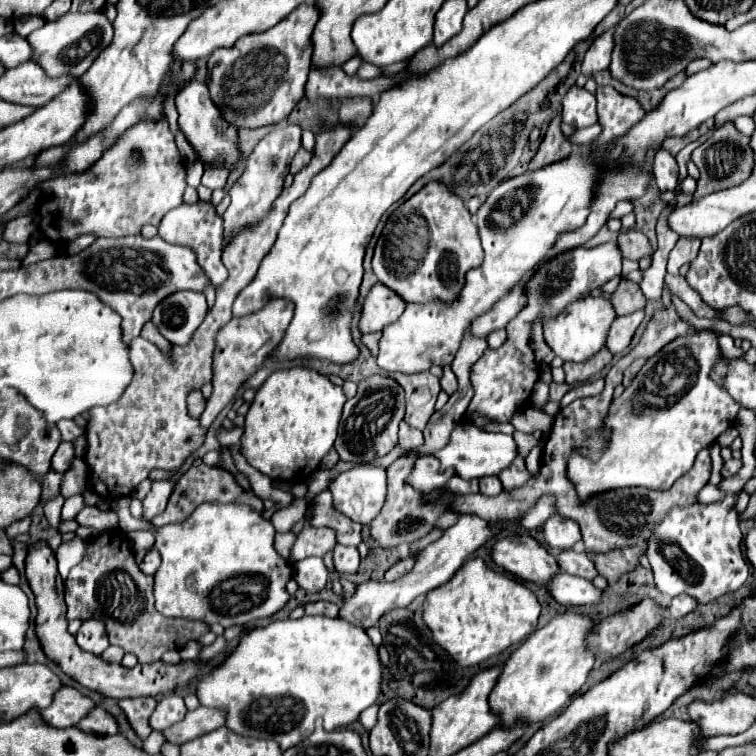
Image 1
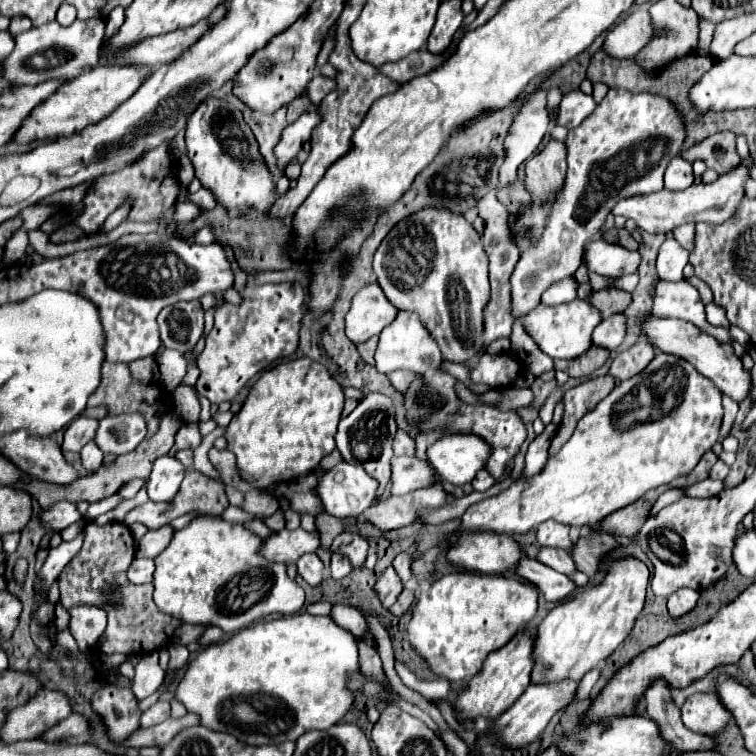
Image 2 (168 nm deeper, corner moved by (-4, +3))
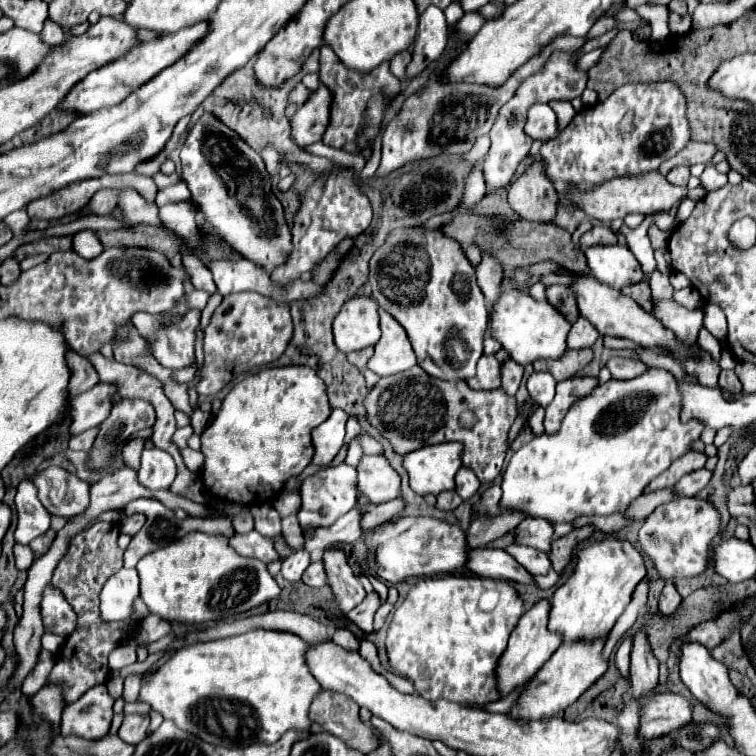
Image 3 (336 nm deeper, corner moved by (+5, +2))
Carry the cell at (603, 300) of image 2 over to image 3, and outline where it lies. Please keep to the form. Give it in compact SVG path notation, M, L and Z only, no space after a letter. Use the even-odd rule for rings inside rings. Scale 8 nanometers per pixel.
M548 286L546 294L548 294L548 302L552 306L556 306L570 322L576 322L580 318L576 294L570 288L566 288L566 286Z

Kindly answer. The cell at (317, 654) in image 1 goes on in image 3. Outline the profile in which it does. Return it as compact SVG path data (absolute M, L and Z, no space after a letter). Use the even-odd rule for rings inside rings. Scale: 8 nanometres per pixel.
M250 630L240 636L196 642L180 648L170 660L166 660L148 684L140 690L140 700L148 702L152 710L160 712L166 720L174 720L176 726L212 742L216 746L248 746L252 742L278 742L288 730L310 732L310 704L320 694L320 684L310 674L306 664L306 652L310 642L296 634L280 630Z

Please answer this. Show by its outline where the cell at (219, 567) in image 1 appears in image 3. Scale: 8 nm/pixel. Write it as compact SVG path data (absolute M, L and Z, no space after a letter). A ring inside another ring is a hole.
M190 532L188 536L146 554L136 570L140 574L140 598L148 610L178 624L232 620L282 594L282 588L276 584L266 564L254 558L240 558L224 534Z

